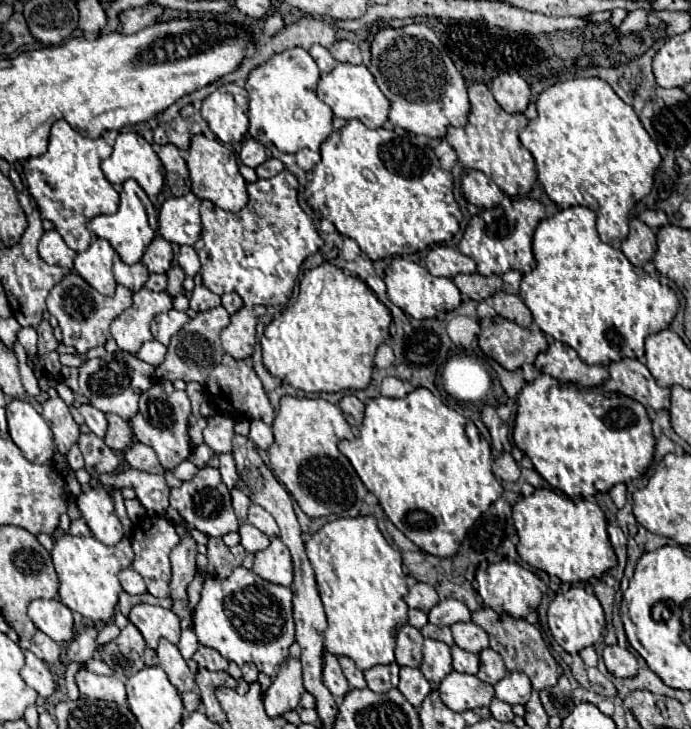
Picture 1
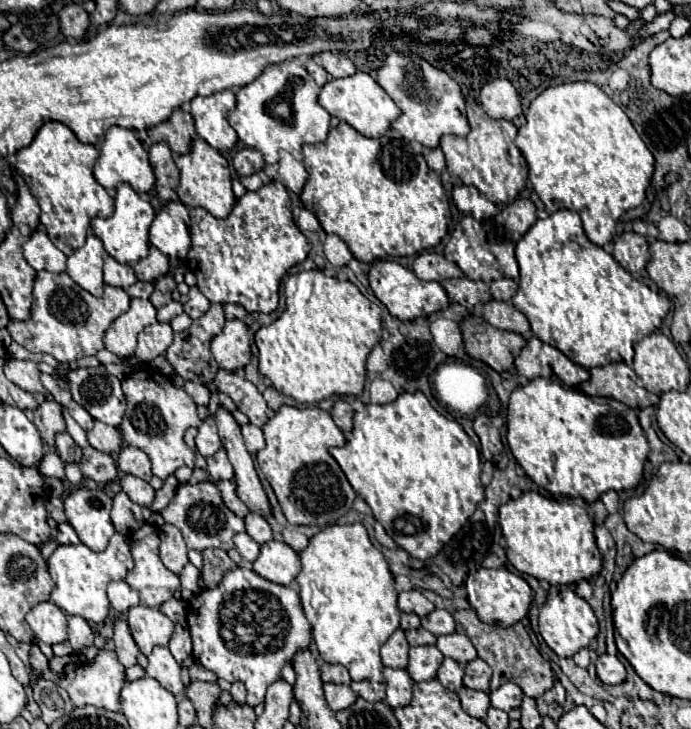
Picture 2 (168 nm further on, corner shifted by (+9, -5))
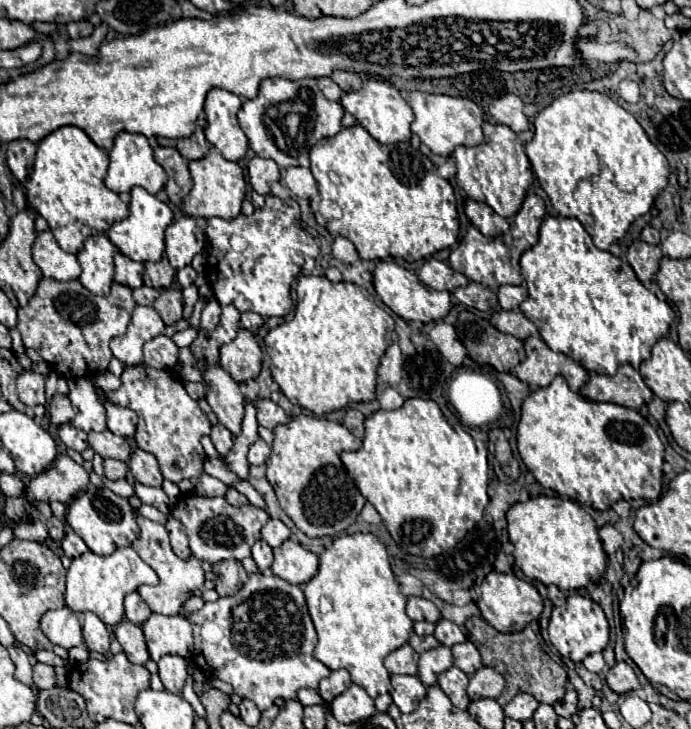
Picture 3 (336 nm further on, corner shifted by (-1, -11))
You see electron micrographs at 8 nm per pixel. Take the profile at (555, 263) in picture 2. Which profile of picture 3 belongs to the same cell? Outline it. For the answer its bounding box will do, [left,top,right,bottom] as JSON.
[520,215,674,375]

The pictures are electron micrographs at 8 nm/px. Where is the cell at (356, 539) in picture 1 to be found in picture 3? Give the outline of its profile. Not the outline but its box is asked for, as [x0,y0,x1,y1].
[304,533,414,697]

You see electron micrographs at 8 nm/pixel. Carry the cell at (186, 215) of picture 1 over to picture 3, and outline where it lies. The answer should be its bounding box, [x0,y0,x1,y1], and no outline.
[166,217,204,269]

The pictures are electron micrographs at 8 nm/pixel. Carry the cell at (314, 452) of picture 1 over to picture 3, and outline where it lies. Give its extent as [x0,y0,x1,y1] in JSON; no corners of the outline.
[266,415,366,537]

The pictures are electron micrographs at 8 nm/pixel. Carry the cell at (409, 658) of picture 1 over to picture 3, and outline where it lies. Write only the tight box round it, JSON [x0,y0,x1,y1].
[384,643,418,675]

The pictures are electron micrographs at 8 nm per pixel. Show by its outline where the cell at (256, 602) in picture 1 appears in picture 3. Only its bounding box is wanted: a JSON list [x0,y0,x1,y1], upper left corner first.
[186,573,330,711]

